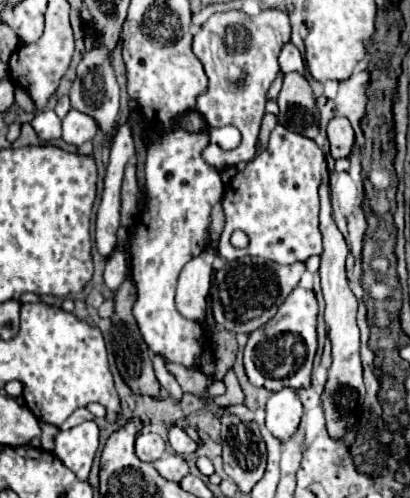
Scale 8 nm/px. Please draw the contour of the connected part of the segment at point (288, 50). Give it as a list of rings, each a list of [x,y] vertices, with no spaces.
[[[288,42],[282,48],[282,52],[280,52],[280,70],[284,74],[288,74],[288,72],[302,72],[304,70],[304,60],[302,60],[298,48],[292,42]]]

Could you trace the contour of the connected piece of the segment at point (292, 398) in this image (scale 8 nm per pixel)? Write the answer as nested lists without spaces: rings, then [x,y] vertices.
[[[294,390],[274,392],[266,404],[266,428],[280,442],[288,442],[298,430],[302,404]]]

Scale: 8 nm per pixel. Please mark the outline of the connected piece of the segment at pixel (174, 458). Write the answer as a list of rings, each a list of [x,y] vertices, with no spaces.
[[[166,454],[164,458],[154,462],[154,468],[170,482],[180,482],[188,474],[188,464],[178,454]]]

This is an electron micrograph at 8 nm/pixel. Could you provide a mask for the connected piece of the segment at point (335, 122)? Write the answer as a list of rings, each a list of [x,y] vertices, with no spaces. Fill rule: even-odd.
[[[336,116],[328,124],[328,140],[330,140],[330,154],[332,158],[350,158],[354,148],[354,130],[348,122],[348,118]]]

